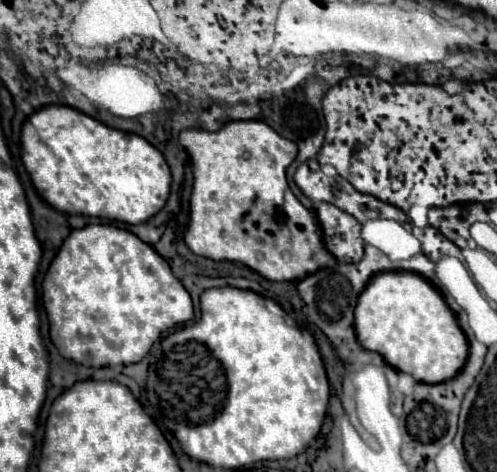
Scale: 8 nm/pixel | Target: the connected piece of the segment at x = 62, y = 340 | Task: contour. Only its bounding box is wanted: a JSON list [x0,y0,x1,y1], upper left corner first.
[43,223,193,367]

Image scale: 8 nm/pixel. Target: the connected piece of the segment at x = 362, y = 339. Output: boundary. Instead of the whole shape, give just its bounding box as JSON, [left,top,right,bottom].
[355,271,467,383]

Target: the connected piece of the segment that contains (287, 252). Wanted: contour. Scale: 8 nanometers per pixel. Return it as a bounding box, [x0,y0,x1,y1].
[179,121,331,281]

